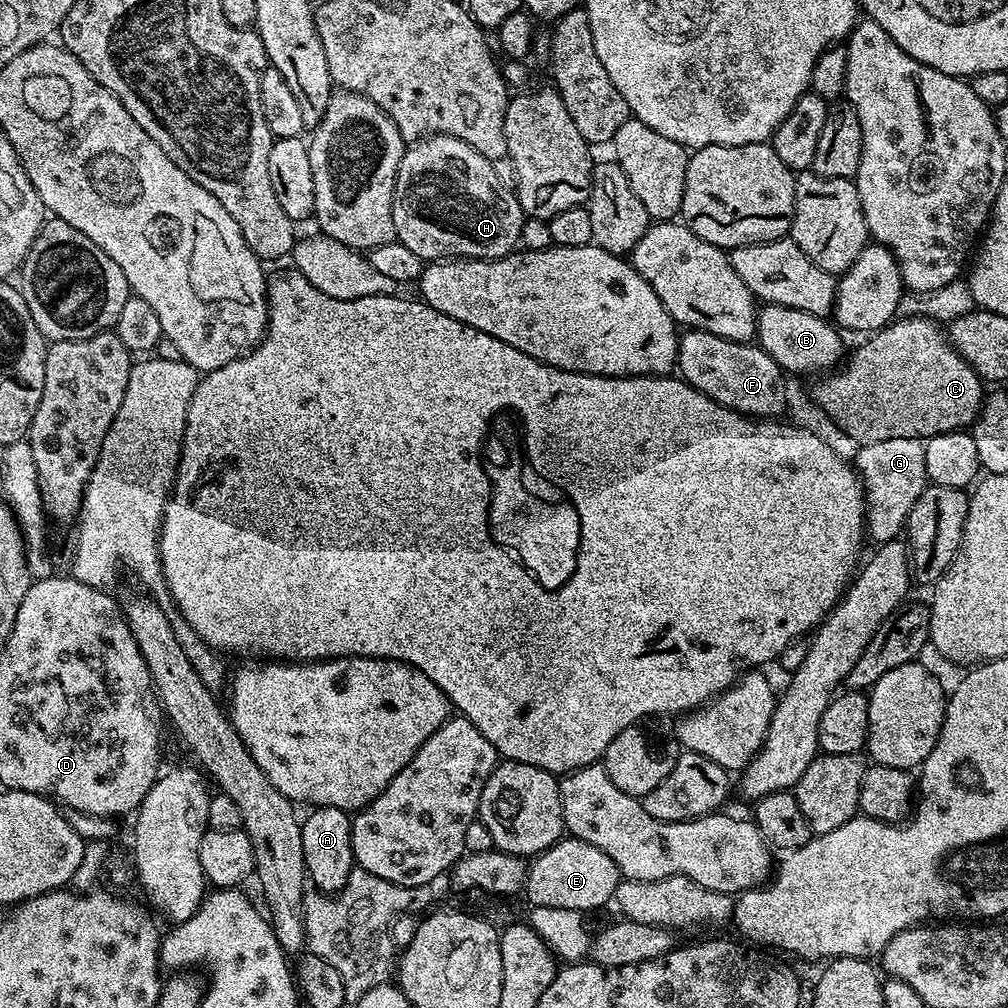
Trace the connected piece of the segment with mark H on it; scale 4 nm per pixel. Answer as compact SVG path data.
M426 136L405 147L394 186L396 239L425 262L445 258L497 260L520 244L525 214L520 199L494 174L494 166L453 136Z

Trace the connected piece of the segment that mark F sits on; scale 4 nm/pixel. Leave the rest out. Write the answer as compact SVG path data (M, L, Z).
M693 328L685 333L685 336L683 333L679 337L676 346L676 368L682 379L694 386L694 390L749 418L780 418L785 415L790 395L790 388L784 381L786 373L778 366L778 362L774 362L774 358L770 358L770 354L766 354L766 350L759 343L739 344L733 340L718 338L718 334L710 334L700 328Z

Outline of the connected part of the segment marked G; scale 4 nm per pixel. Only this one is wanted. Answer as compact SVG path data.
M886 438L886 442L874 442L865 444L855 449L856 460L854 467L860 473L860 481L864 483L864 526L869 541L879 546L890 540L895 540L905 531L910 510L914 510L914 502L922 494L922 490L928 487L930 481L926 474L926 454L924 453L924 441L914 438Z

